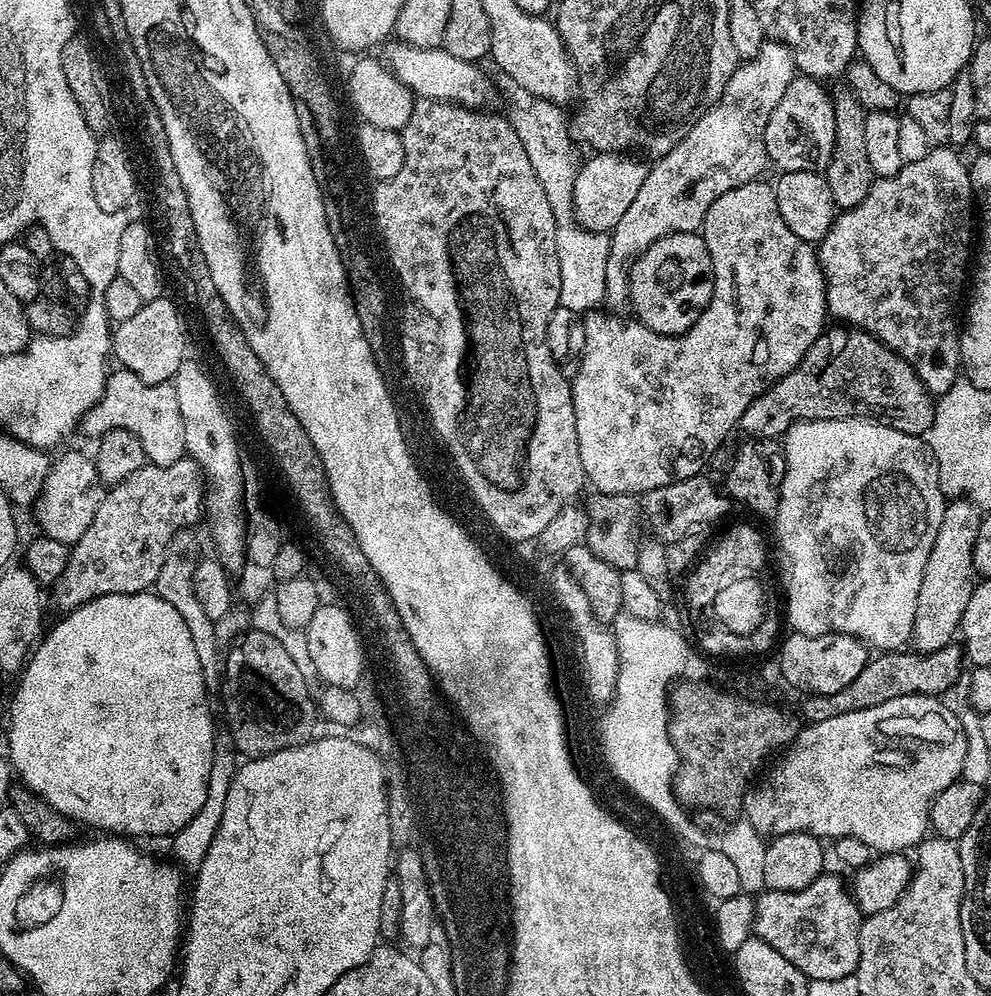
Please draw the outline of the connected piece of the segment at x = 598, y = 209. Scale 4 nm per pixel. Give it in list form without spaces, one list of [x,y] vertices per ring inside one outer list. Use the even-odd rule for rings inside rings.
[[[596,152],[588,161],[579,165],[576,173],[574,194],[570,207],[575,223],[591,232],[611,233],[612,228],[626,214],[630,202],[634,202],[642,182],[646,182],[649,165],[643,159],[618,152]]]

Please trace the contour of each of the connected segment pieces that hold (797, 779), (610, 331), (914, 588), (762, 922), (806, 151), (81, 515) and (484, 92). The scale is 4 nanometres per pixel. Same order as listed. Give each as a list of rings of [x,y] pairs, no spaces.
[[[934,696],[890,698],[890,702],[882,702],[882,706],[870,706],[862,710],[838,714],[834,718],[817,720],[801,727],[800,731],[796,733],[794,743],[783,753],[785,756],[769,770],[768,777],[760,785],[757,783],[745,796],[743,815],[750,822],[750,826],[754,826],[754,830],[764,838],[794,834],[795,832],[808,832],[811,836],[821,838],[833,836],[836,840],[842,839],[843,836],[849,836],[850,839],[857,840],[860,846],[865,849],[873,850],[872,848],[877,848],[875,851],[880,854],[915,849],[920,841],[925,839],[926,833],[929,831],[932,804],[935,802],[936,796],[942,790],[946,790],[946,786],[950,786],[955,780],[961,779],[963,758],[966,757],[967,742],[965,733],[959,732],[960,720],[943,704],[944,702],[943,699]]]
[[[757,178],[746,182],[742,186],[734,186],[734,190],[726,190],[726,194],[722,194],[722,198],[714,198],[714,206],[710,206],[710,210],[706,210],[706,218],[702,225],[702,235],[706,242],[706,250],[710,254],[710,262],[712,263],[712,297],[706,306],[706,310],[702,310],[702,314],[698,318],[698,322],[694,322],[694,326],[690,326],[690,330],[686,330],[681,336],[660,336],[654,330],[650,330],[641,320],[629,318],[623,324],[616,316],[611,316],[608,312],[600,312],[601,310],[592,310],[583,317],[584,320],[584,353],[580,356],[580,365],[576,368],[576,377],[571,377],[570,383],[572,386],[572,401],[574,402],[574,422],[578,430],[578,454],[582,458],[582,470],[584,471],[587,483],[593,484],[597,493],[605,496],[615,497],[616,492],[641,492],[647,494],[661,488],[662,486],[670,486],[674,482],[682,482],[689,480],[692,476],[700,476],[703,473],[704,463],[715,454],[720,448],[720,443],[728,436],[728,431],[739,425],[740,419],[744,417],[744,412],[752,405],[759,396],[768,391],[773,384],[777,384],[780,379],[786,374],[790,374],[790,370],[794,370],[794,366],[800,364],[800,360],[810,350],[810,346],[814,346],[814,342],[826,330],[826,323],[829,319],[828,314],[828,289],[824,279],[824,269],[820,266],[820,258],[817,249],[813,247],[809,241],[798,238],[798,234],[794,234],[794,230],[790,230],[790,226],[786,226],[786,222],[782,222],[782,214],[778,211],[778,198],[776,197],[776,189],[771,183],[763,184],[763,179]]]
[[[846,418],[845,420],[798,420],[788,427],[788,431],[782,437],[784,443],[784,477],[779,477],[778,487],[780,490],[780,501],[776,507],[776,515],[771,521],[772,528],[776,531],[776,552],[774,548],[774,560],[780,567],[780,584],[784,587],[784,608],[788,611],[788,624],[792,632],[801,632],[807,636],[821,636],[831,632],[840,632],[844,636],[852,636],[856,640],[864,641],[865,645],[872,650],[900,650],[911,641],[912,622],[914,620],[914,606],[918,606],[918,586],[922,586],[922,570],[926,570],[926,558],[930,558],[930,546],[934,546],[934,538],[938,538],[938,526],[942,526],[946,497],[940,489],[938,478],[938,466],[928,449],[927,443],[919,436],[902,434],[902,430],[894,430],[890,425],[879,420],[861,420],[859,418]]]
[[[825,874],[797,892],[765,890],[755,897],[755,906],[755,935],[774,946],[786,962],[794,962],[809,980],[846,978],[855,973],[860,961],[862,913],[845,881]]]
[[[797,75],[786,86],[786,94],[774,106],[770,122],[766,126],[766,150],[769,161],[786,172],[819,172],[827,169],[836,145],[836,119],[834,102],[824,90],[821,81],[811,76]]]
[[[64,452],[57,460],[51,461],[40,495],[34,501],[36,508],[36,524],[43,535],[54,538],[66,545],[73,545],[82,534],[86,534],[86,526],[94,522],[94,510],[98,510],[105,489],[100,483],[100,475],[96,469],[96,461],[84,452]]]
[[[393,43],[386,55],[387,65],[396,77],[419,97],[426,100],[443,100],[465,106],[480,106],[488,96],[488,80],[475,63],[454,58],[443,47],[415,48],[409,44]]]

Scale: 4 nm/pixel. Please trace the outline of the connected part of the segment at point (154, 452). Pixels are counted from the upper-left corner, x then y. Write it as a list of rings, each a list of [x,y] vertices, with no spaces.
[[[117,367],[104,381],[104,393],[93,408],[82,417],[82,432],[99,438],[110,430],[130,430],[138,442],[142,442],[147,463],[170,466],[185,459],[184,419],[178,406],[175,383],[151,384],[138,378],[128,368]]]

